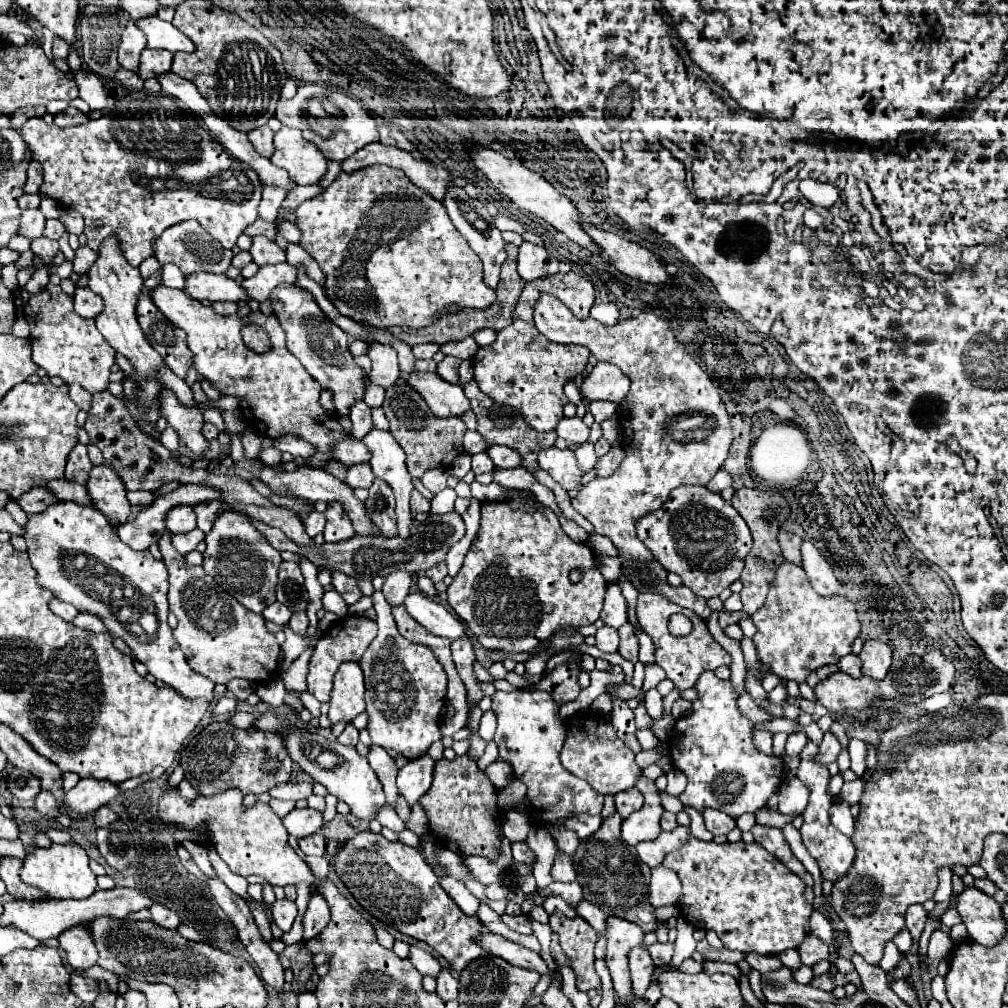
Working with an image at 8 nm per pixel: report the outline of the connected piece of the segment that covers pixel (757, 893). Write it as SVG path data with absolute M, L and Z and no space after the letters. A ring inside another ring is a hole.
M690 837L684 847L666 855L662 865L676 871L682 881L678 905L684 919L696 929L716 931L726 949L758 955L778 955L786 949L798 949L802 939L806 939L806 935L810 933L808 919L812 905L802 897L802 879L794 875L784 863L778 863L778 859L774 859L774 855L770 855L758 843L748 845L744 841L738 841L718 845L714 841L700 841L696 837Z

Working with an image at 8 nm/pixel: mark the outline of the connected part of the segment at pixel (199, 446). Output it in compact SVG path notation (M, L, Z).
M170 389L162 391L160 395L160 413L176 429L184 445L194 455L202 457L210 449L210 441L206 441L202 435L202 427L204 427L202 413L198 409L184 407Z

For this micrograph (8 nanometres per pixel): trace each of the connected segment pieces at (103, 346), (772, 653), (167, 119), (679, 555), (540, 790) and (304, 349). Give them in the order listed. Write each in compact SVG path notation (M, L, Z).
M48 285L46 289L30 295L30 301L24 305L24 317L30 323L30 343L34 363L46 369L50 377L58 375L66 385L70 385L68 387L70 399L82 411L88 411L92 403L90 393L100 393L108 389L110 367L116 361L114 359L116 351L110 347L110 343L106 343L106 339L102 339L102 335L94 325L94 319L80 317L74 311L72 297L66 295L60 289L60 285Z
M782 563L776 571L776 579L770 587L770 593L766 597L766 603L752 615L754 625L758 627L754 635L756 651L760 663L766 663L770 671L774 671L780 679L792 679L796 683L802 683L810 671L828 665L838 663L840 657L848 655L852 651L852 643L860 633L860 621L856 615L854 605L846 597L820 597L814 593L808 577L804 575L802 567L792 563Z
M132 91L128 95L128 103L120 103L118 107L114 107L110 113L104 113L100 119L90 119L88 123L84 123L82 127L56 127L56 125L46 125L46 123L32 123L32 119L28 119L22 127L22 137L24 141L28 143L30 147L30 153L32 153L32 159L36 159L40 165L42 165L42 173L44 173L44 183L40 187L40 191L48 197L52 197L54 201L58 201L60 205L64 207L74 207L76 211L80 211L86 219L86 237L88 237L88 247L98 251L100 247L100 241L106 237L106 235L118 235L118 241L120 241L120 249L126 257L126 261L132 265L132 267L138 267L144 259L152 257L152 241L170 225L174 223L180 223L180 221L186 221L186 219L196 219L214 239L218 239L222 243L224 249L232 249L236 245L236 239L238 239L238 233L242 233L250 223L256 221L258 217L258 203L260 203L260 195L262 195L262 183L258 179L258 175L252 171L252 169L232 169L232 159L228 157L226 149L220 145L220 141L216 141L210 131L206 129L200 129L200 127L188 127L184 117L178 117L178 115L168 115L168 111L156 107L156 99L152 97L146 97L146 91Z
M706 487L674 489L658 511L638 519L636 531L638 539L652 551L660 565L680 575L682 583L704 599L718 597L722 589L740 577L744 559L752 547L746 521L730 503Z
M496 691L492 695L492 711L498 719L494 741L500 749L500 757L512 765L514 775L528 787L534 809L530 821L550 829L558 841L558 847L566 853L557 855L550 875L554 881L574 881L576 873L568 853L576 851L580 841L572 831L560 827L562 817L578 813L600 815L604 797L598 795L598 791L594 791L584 779L578 779L560 765L560 747L566 739L566 727L562 725L558 717L558 705L550 695L544 691Z
M280 283L272 295L270 303L274 309L274 317L278 319L280 327L284 327L286 333L286 347L296 359L304 365L304 369L326 389L334 393L334 403L340 415L348 415L348 409L354 401L362 399L364 387L366 387L366 375L362 369L354 363L350 351L348 351L348 335L330 323L322 309L314 303L314 297L310 291L298 287L296 283Z

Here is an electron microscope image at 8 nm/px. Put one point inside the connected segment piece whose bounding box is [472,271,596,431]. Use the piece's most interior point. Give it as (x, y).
(521, 368)

